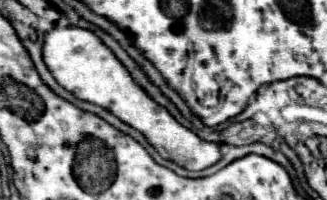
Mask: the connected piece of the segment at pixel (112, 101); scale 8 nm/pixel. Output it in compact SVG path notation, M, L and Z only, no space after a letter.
M76 26L50 30L46 36L46 46L42 48L42 56L46 58L48 70L52 72L52 76L62 88L72 92L80 100L88 100L108 108L122 122L140 130L162 158L172 160L184 166L186 170L204 170L220 160L222 156L220 144L198 138L192 130L182 126L164 106L154 102L134 82L126 66L112 54L112 50L92 30L84 30Z

